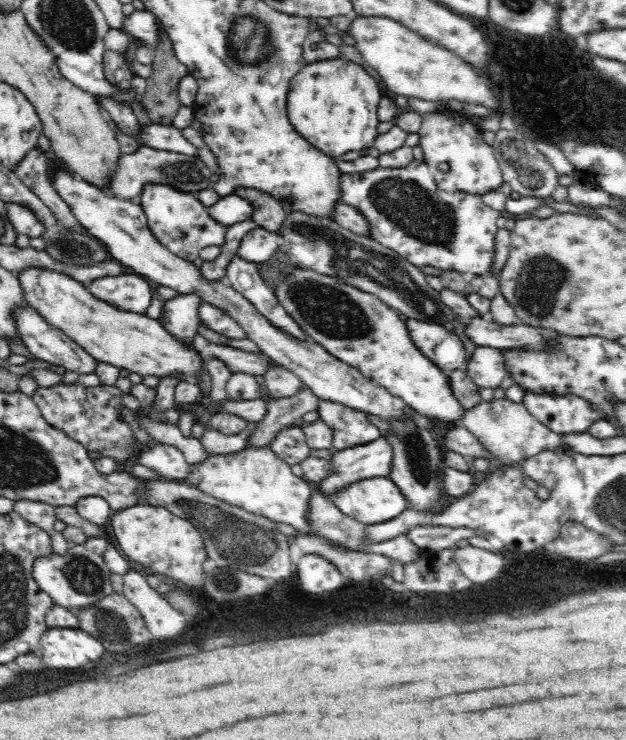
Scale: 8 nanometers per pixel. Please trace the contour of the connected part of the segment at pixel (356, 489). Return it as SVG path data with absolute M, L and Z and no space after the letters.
M389 476L364 477L338 494L335 506L364 525L398 516L411 505L396 481Z

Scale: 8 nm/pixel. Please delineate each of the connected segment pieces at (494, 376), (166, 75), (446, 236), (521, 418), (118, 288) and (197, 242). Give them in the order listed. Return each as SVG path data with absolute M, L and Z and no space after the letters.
M476 347L462 371L476 386L490 390L500 387L506 375L503 356L499 349L490 347Z
M154 15L154 27L156 27L156 42L151 46L154 51L152 66L152 74L145 78L146 88L142 99L139 101L142 106L142 112L146 117L150 118L156 125L170 125L172 119L177 116L178 110L181 108L181 104L178 98L178 82L184 78L184 76L190 75L190 69L186 66L186 63L180 62L166 31L163 26L163 21Z
M414 159L410 164L403 166L402 168L376 168L372 172L362 172L348 174L345 173L342 176L342 202L352 204L364 213L368 222L372 223L372 235L374 235L374 240L380 242L386 248L390 248L398 254L402 255L404 258L408 259L412 264L416 266L431 266L436 268L441 268L444 270L458 270L460 272L475 275L490 275L497 267L497 254L496 254L496 234L498 232L498 226L496 225L496 220L500 216L501 208L495 208L490 204L486 204L483 200L482 195L475 195L469 192L462 191L450 191L450 189L444 189L444 187L436 183L436 179L432 176L430 168L424 160Z
M506 397L502 399L494 398L488 402L483 401L476 408L467 409L464 423L466 423L465 427L482 445L484 455L486 455L483 457L490 464L498 464L498 470L518 469L523 466L524 460L538 454L540 450L563 444L558 434L536 420L527 411L524 404L515 403L506 399Z
M134 272L124 276L95 278L90 291L115 307L141 315L148 310L154 297L147 278Z
M148 184L141 194L141 205L153 238L176 256L193 261L198 258L204 246L224 244L224 233L229 226L214 219L210 209L196 194L180 192L163 184Z

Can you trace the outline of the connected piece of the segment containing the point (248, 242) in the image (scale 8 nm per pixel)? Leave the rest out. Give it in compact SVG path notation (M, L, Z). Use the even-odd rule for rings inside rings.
M254 227L242 237L235 258L250 263L259 263L266 260L272 252L276 252L276 248L281 244L282 240L272 232Z

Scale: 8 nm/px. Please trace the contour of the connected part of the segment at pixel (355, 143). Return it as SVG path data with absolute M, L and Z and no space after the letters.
M346 56L330 57L306 64L294 76L288 94L288 116L304 138L324 154L338 159L346 152L360 152L374 146L380 136L376 108L382 94L387 94L384 85L366 66L346 60Z

